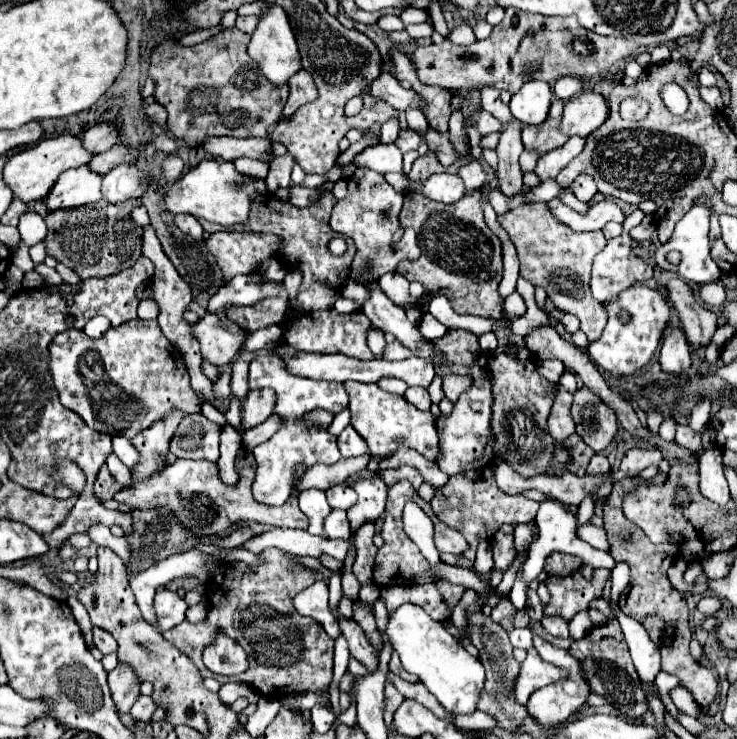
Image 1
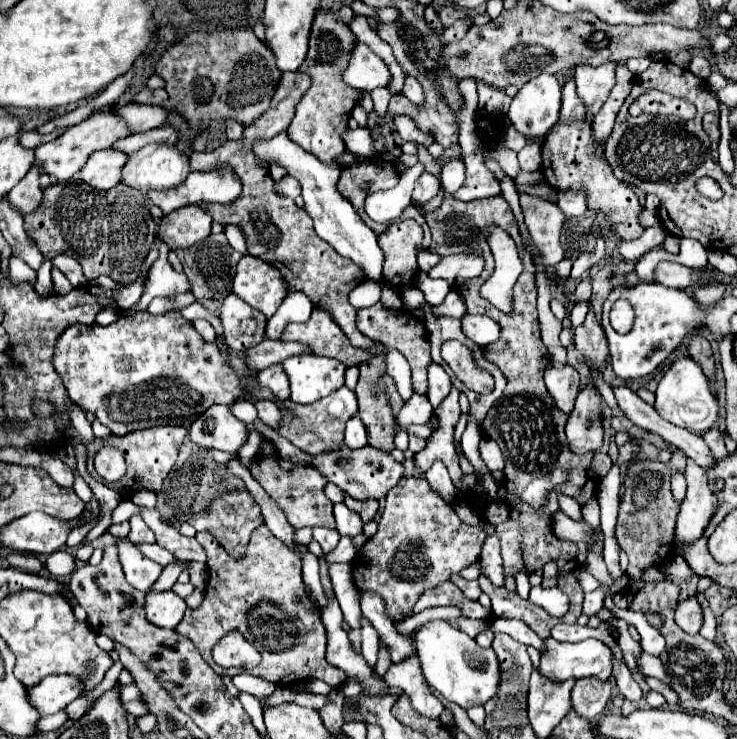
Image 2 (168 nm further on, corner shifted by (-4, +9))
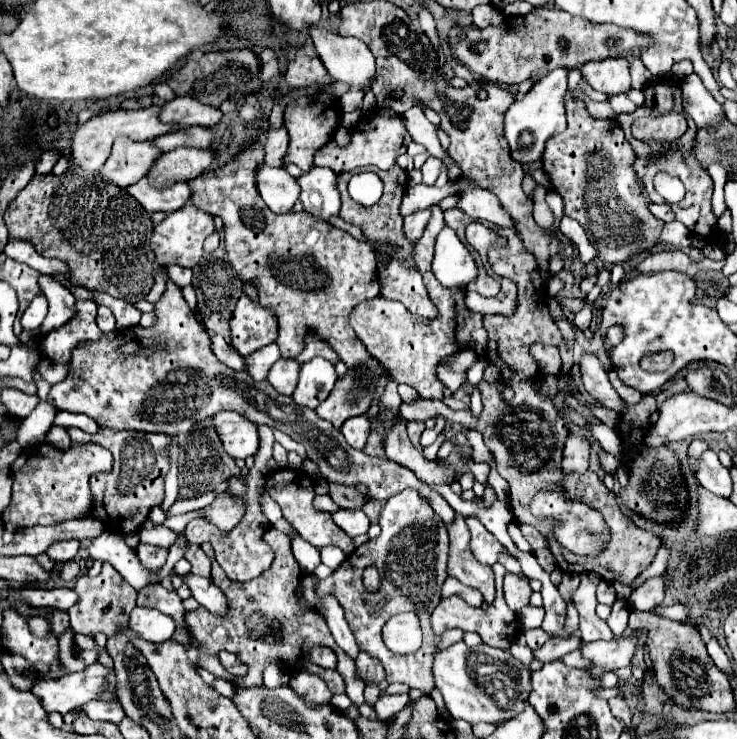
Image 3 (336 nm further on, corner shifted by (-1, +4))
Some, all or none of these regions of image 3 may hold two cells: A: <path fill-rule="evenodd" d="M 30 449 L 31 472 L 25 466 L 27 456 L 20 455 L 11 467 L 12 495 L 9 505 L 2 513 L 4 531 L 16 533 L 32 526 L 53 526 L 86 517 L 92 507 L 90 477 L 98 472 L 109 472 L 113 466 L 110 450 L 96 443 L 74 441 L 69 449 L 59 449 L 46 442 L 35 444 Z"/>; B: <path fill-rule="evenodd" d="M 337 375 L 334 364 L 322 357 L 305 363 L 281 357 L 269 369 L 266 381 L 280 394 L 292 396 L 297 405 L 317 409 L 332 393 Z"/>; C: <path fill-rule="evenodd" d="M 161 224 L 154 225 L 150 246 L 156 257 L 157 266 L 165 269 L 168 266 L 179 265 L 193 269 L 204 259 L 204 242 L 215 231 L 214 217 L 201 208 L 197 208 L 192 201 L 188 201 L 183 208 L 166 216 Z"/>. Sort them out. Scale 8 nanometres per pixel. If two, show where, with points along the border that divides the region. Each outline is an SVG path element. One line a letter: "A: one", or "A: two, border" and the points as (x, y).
A: one
B: two, border (302, 363), (298, 381), (292, 391), (292, 395)
C: one

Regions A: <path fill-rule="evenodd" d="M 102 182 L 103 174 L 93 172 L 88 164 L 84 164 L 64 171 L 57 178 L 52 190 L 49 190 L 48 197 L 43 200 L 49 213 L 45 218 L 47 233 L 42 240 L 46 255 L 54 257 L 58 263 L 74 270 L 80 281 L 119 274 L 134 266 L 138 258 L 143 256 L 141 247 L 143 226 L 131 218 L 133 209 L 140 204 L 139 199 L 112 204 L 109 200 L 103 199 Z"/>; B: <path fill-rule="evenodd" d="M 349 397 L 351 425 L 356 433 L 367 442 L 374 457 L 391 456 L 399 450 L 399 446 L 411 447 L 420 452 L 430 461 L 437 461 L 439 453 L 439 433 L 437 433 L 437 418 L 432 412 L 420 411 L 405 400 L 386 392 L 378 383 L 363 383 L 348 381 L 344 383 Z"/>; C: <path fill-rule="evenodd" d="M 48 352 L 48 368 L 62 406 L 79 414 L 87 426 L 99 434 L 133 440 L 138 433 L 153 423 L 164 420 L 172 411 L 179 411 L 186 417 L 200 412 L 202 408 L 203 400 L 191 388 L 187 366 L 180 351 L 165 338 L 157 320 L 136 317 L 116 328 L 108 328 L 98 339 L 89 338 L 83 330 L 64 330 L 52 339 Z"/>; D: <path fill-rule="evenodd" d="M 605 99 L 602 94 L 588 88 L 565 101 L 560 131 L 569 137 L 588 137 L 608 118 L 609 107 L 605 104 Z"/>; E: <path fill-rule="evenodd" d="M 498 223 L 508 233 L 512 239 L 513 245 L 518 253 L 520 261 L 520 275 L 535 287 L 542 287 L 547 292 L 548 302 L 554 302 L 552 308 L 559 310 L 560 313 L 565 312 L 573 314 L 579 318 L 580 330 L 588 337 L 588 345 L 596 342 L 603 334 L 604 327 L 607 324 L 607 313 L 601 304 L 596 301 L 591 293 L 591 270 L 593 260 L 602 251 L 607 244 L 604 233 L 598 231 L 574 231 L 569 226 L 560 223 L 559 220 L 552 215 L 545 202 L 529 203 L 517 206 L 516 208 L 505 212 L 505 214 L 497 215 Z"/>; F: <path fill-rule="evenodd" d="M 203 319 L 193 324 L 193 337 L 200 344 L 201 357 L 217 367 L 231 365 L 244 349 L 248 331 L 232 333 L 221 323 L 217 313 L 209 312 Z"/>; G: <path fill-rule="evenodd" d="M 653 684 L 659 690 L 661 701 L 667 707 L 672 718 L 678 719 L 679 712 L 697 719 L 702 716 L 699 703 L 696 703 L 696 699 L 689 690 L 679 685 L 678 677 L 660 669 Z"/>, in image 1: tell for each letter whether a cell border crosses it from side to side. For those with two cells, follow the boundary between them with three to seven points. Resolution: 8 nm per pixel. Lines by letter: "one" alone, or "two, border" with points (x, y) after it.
A: two, border (102, 199), (100, 198), (97, 201), (70, 208), (56, 209), (49, 213)
B: one
C: one
D: one
E: one
F: one
G: two, border (678, 685), (676, 684), (668, 692), (668, 697), (679, 711)

